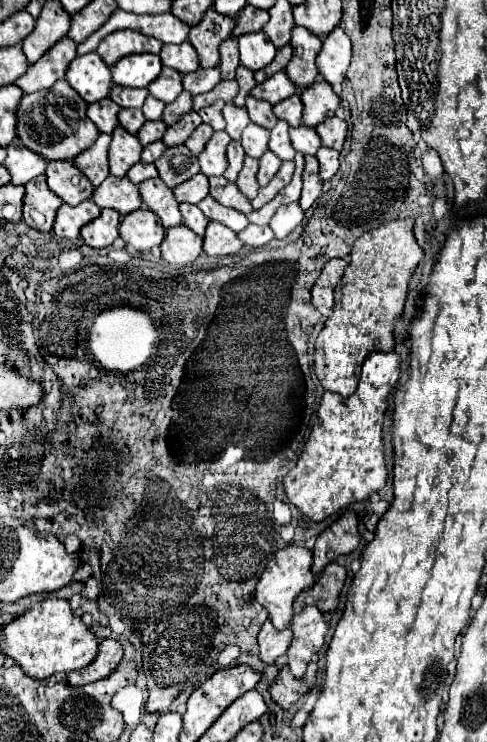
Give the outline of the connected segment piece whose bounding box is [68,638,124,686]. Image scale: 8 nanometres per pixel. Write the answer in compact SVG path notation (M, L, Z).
M104 638L100 644L100 652L98 652L96 660L92 664L88 664L88 668L80 668L76 672L70 672L68 682L72 686L80 686L80 684L102 680L116 670L122 656L124 656L122 644L114 638Z

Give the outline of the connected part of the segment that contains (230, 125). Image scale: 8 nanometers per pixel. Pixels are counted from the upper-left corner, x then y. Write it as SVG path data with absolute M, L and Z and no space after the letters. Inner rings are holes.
M230 102L230 104L224 106L222 114L224 114L224 120L226 120L226 132L230 134L230 138L232 138L232 140L240 140L242 130L244 130L244 128L248 126L248 122L250 122L248 112L246 112L244 108L238 108L236 104Z

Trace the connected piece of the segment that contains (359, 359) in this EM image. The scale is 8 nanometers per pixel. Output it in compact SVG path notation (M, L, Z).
M414 218L390 220L354 242L350 264L334 290L334 314L326 320L324 330L316 338L314 372L324 390L350 396L356 390L364 358L372 350L390 352L394 348L394 326L404 312L408 280L424 258L424 250L418 246L412 226Z

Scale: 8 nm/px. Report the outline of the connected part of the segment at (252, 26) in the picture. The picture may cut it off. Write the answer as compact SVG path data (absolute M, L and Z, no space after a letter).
M246 6L240 14L238 14L238 24L232 32L234 38L248 34L248 32L258 32L264 28L264 24L268 22L268 12L254 8L254 6Z

